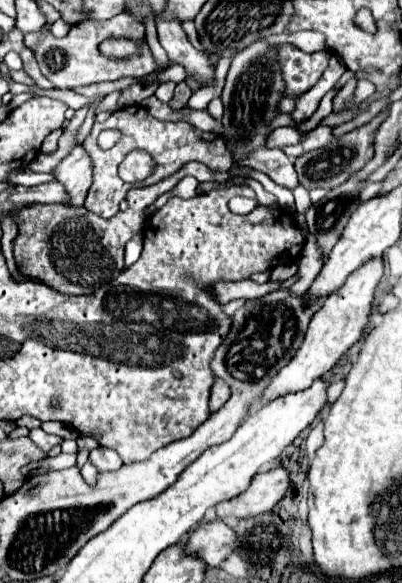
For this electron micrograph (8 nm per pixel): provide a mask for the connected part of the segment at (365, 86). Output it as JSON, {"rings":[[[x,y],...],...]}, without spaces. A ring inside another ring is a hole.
{"rings":[[[358,80],[358,88],[356,88],[356,100],[352,106],[356,106],[358,102],[362,102],[364,98],[372,96],[376,90],[374,90],[374,84],[372,82],[366,82],[366,80]]]}

